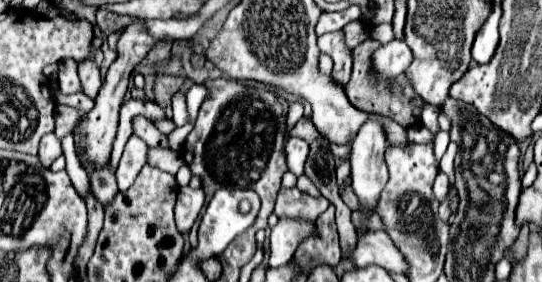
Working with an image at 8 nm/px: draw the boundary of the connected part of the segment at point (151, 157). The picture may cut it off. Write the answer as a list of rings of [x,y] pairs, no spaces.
[[[149,147],[147,162],[150,166],[158,167],[158,169],[172,173],[172,175],[176,175],[178,169],[182,167],[182,157],[176,151],[160,149],[160,147]]]

